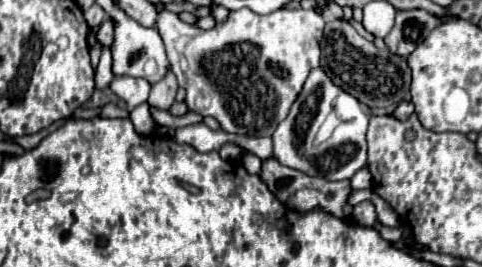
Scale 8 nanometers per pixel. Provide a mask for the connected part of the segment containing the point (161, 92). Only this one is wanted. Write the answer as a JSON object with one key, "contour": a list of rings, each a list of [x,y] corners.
{"contour":[[[167,71],[163,81],[151,85],[151,93],[149,93],[147,103],[157,109],[169,109],[171,103],[175,101],[175,93],[177,93],[177,79],[171,71]]]}

